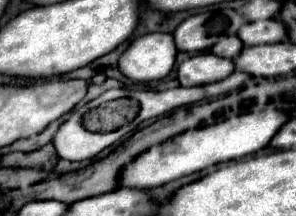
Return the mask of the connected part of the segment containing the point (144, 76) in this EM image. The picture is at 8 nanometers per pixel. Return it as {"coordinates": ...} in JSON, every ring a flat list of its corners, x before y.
{"coordinates":[[146,34,136,38,120,56,120,70,132,82,152,82,168,76,176,62,178,48,172,34]]}

